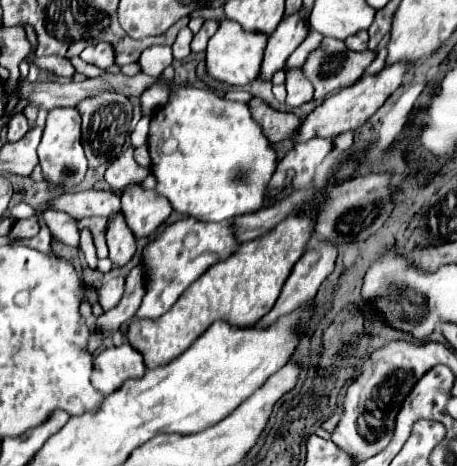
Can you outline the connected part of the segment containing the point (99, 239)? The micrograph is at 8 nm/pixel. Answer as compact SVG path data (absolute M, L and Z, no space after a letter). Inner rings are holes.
M93 216L93 218L85 218L85 220L79 220L77 222L77 228L79 232L83 228L89 228L91 234L93 234L93 244L97 248L97 258L107 258L107 244L105 244L105 232L107 232L107 218L99 218L99 216Z

